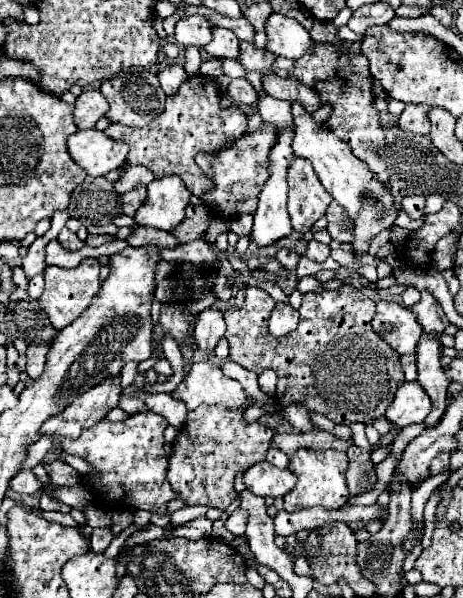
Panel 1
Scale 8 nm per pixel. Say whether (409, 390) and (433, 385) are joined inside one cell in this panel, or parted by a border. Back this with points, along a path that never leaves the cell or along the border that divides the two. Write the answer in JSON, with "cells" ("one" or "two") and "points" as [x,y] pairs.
{"cells":"two","points":[[417,380],[421,388],[424,388],[424,391],[428,394],[429,400],[431,400],[431,411],[424,422]]}

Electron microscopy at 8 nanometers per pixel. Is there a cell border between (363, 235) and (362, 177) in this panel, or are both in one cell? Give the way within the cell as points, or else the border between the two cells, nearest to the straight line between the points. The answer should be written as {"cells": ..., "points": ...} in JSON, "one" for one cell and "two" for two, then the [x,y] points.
{"cells":"two","points":[[353,222],[365,207],[366,201],[373,201],[377,206],[381,207],[379,220],[382,220],[395,204]]}

